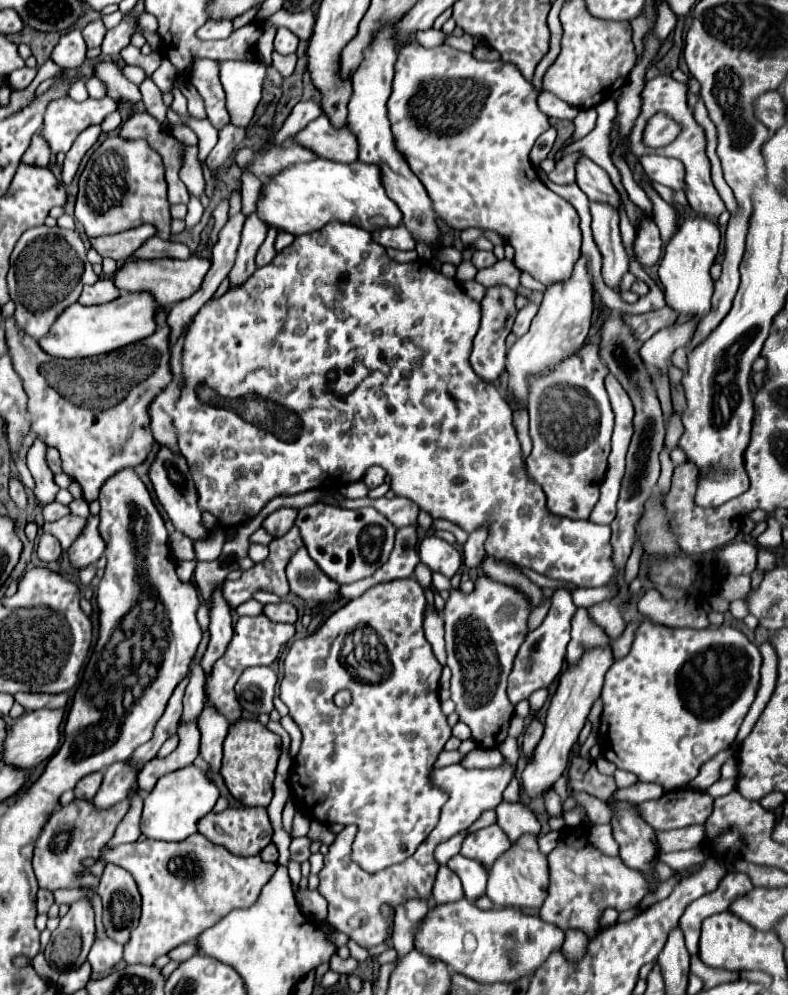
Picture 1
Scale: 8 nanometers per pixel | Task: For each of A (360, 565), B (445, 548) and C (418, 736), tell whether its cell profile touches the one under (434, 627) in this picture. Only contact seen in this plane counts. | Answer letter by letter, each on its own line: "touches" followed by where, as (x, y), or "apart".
A: apart
B: apart
C: touches (428, 640)

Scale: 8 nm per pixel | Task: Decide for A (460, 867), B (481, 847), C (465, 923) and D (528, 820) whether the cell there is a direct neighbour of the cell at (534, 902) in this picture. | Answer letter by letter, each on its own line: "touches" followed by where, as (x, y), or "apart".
A: touches (486, 882)
B: touches (499, 857)
C: touches (507, 907)
D: touches (523, 836)

